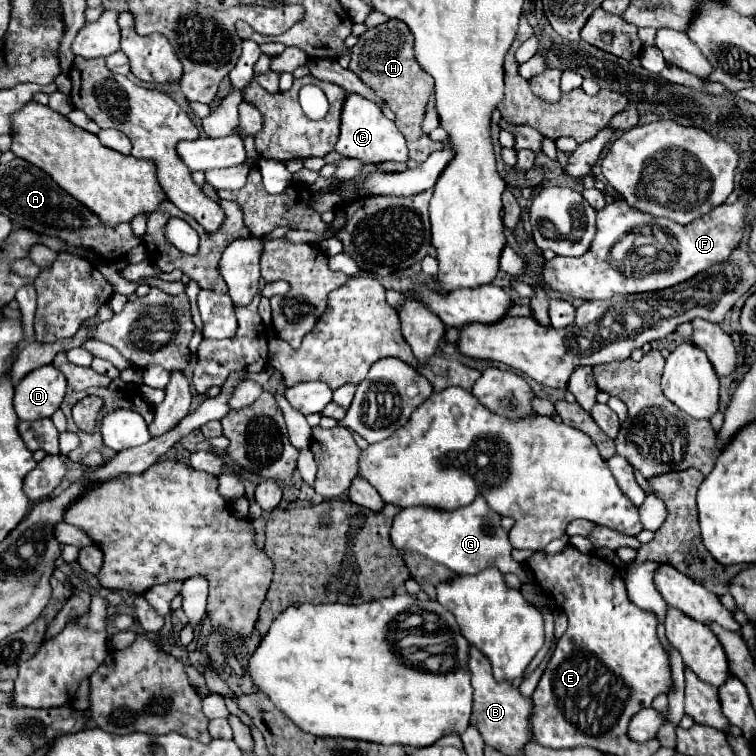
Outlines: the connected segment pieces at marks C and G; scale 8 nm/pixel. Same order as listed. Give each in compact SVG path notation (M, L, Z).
M354 93L346 97L344 109L342 109L342 131L340 131L340 139L336 143L336 151L342 157L360 159L362 165L368 165L368 163L376 165L376 163L384 163L384 161L406 163L410 159L404 135L398 131L394 121L386 119L374 101L368 101Z
M476 495L476 499L470 505L452 511L424 509L424 507L402 509L394 519L390 539L394 547L418 551L428 559L446 565L456 574L476 574L487 567L495 566L502 573L514 573L524 583L528 583L530 569L512 559L508 531L502 529L500 521L502 521L500 513L488 509L484 497Z

